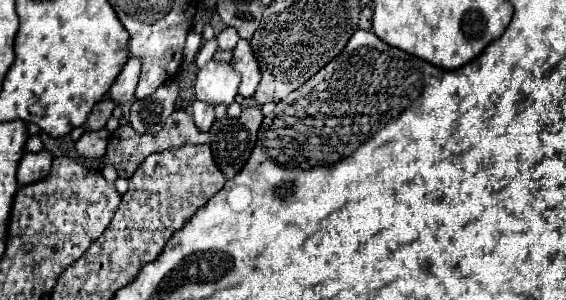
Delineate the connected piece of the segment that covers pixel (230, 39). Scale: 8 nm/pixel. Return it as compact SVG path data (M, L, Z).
M226 27L222 33L218 33L218 45L224 51L232 51L238 41L240 41L240 37L238 37L236 29L232 29L232 27Z

